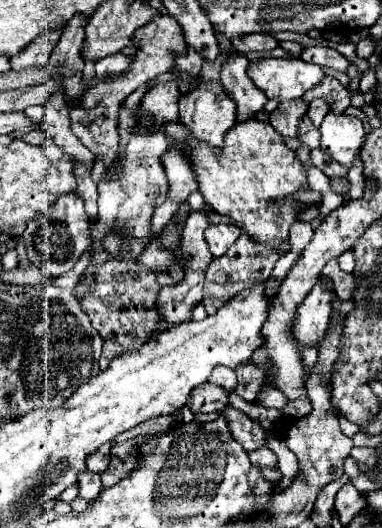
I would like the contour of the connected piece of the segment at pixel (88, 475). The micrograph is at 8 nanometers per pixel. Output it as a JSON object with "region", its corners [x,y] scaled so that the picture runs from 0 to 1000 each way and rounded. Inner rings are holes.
{"region":[[[215,892],[204,903],[204,922],[209,922],[209,938],[236,949],[241,941],[251,941],[251,934],[262,934],[267,915],[262,915],[262,900],[241,896],[241,892]]]}

